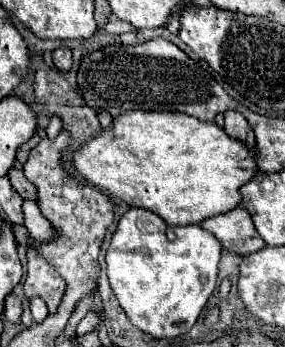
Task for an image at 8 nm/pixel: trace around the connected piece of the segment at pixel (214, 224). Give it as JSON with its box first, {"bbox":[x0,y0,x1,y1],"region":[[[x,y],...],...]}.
{"bbox":[199,207,265,255],"region":[[[235,207],[231,211],[209,217],[199,225],[213,233],[223,249],[237,255],[249,255],[265,247],[265,241],[255,233],[253,221],[243,207]]]}

